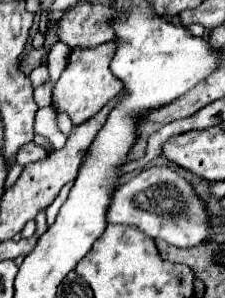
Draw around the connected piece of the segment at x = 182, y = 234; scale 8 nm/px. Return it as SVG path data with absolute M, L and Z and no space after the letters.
M149 168L119 184L107 208L107 224L135 226L151 238L161 238L171 246L187 248L203 242L209 236L205 204L195 196L193 186L185 182L173 168Z

